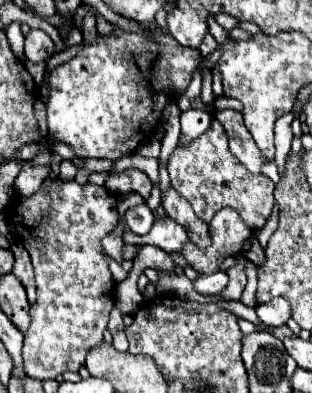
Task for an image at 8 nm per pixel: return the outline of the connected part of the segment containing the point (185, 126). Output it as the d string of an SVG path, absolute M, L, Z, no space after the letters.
M189 109L181 115L181 139L179 143L187 143L191 139L195 139L199 133L207 131L207 127L211 125L213 115L209 115L203 109Z

